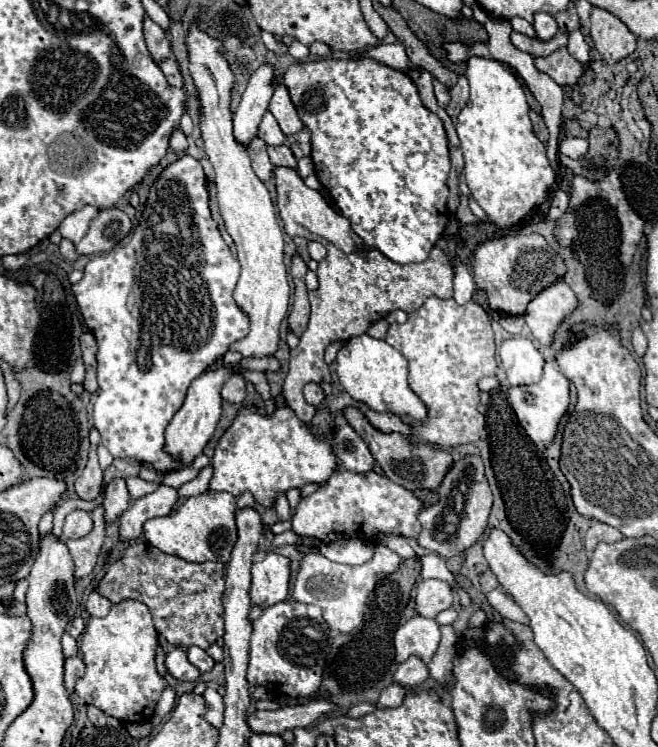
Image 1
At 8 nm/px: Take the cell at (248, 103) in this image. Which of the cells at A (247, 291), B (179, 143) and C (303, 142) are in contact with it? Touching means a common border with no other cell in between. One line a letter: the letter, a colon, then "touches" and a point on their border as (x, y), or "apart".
A: touches (234, 133)
B: apart
C: apart

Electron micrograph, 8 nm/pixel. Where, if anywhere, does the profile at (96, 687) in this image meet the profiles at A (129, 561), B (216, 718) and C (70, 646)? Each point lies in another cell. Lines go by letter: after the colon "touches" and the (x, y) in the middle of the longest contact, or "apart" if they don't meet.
A: touches (146, 606)
B: apart
C: touches (78, 647)

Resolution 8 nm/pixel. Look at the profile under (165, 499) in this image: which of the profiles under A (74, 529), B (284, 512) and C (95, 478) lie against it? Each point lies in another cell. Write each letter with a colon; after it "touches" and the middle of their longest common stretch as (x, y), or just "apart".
A: apart
B: apart
C: apart

